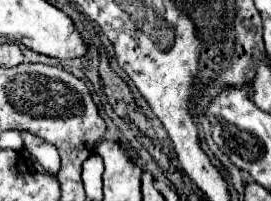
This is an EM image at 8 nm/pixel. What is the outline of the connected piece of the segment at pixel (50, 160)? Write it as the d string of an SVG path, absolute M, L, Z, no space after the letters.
M22 132L22 138L24 138L24 146L44 166L46 172L56 174L60 170L60 156L58 156L58 150L52 144L46 144L44 140L38 140L36 136L30 136L30 132Z

